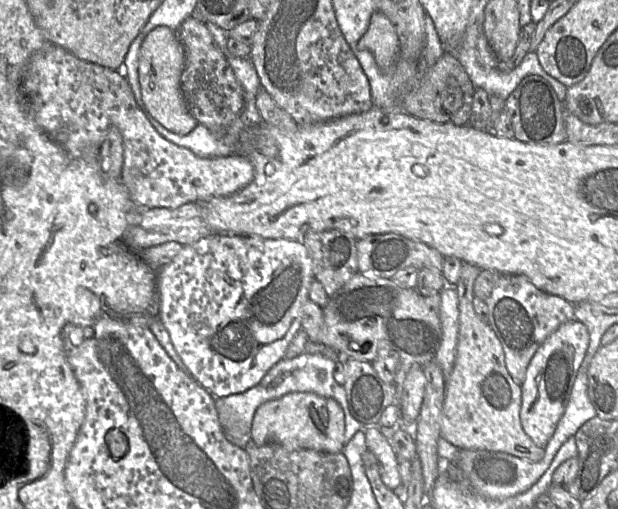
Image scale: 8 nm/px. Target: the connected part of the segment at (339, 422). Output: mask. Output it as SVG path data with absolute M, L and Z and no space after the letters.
M292 392L267 401L256 410L251 425L251 441L258 446L274 443L288 451L305 449L339 453L345 445L344 432L344 412L333 398L311 392Z

